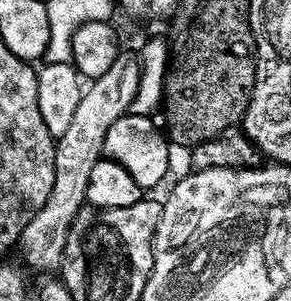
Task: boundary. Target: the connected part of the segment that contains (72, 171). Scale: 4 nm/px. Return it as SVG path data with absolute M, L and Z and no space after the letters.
M125 51L118 52L115 63L103 71L103 75L92 78L93 85L84 90L79 99L79 108L67 126L67 131L55 141L55 187L51 187L51 195L47 195L47 203L27 223L19 242L19 249L25 252L25 261L33 269L60 270L63 247L67 241L67 231L75 219L75 215L85 205L87 182L91 176L91 167L102 160L105 152L107 130L115 119L124 117L130 112L141 90L141 62Z

